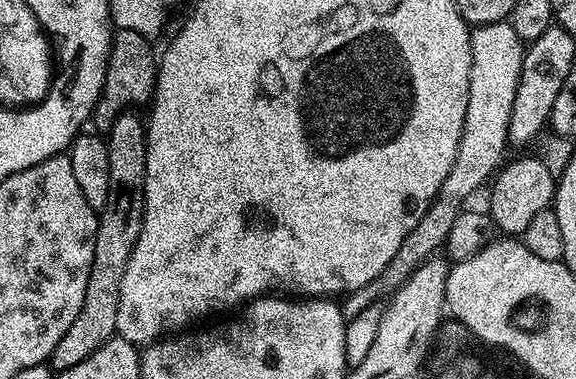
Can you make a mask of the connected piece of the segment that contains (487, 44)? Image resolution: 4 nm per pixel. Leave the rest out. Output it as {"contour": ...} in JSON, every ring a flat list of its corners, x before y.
{"contour":[[478,27,470,34,472,71,468,83,468,111,464,115,464,131,460,135,460,147,452,163,452,171,444,183,440,183,438,196,430,210,416,223,414,230,404,239,400,251,392,255,392,263,370,285,349,294,341,302,342,313,347,319,371,308,377,297,387,298,407,281,428,258,435,256,445,246,448,231,456,223,456,215,467,208,470,196,493,178,503,164,502,152,508,149,508,119,512,119,512,103,516,100,516,87,520,87,520,67,526,54,524,42,509,27]]}

